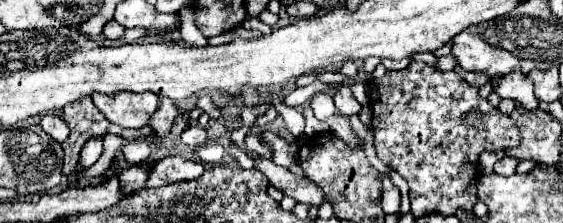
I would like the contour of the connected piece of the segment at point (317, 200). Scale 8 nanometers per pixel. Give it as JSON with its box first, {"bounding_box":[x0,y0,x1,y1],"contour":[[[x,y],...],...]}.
{"bounding_box":[255,158,325,206],"contour":[[[257,158],[255,160],[255,170],[259,170],[261,174],[265,174],[271,186],[275,186],[277,190],[281,190],[285,196],[295,198],[297,202],[303,202],[307,206],[311,206],[311,204],[319,206],[325,200],[323,192],[319,190],[319,186],[315,186],[313,180],[295,176],[287,168],[277,166],[273,160]]]}

